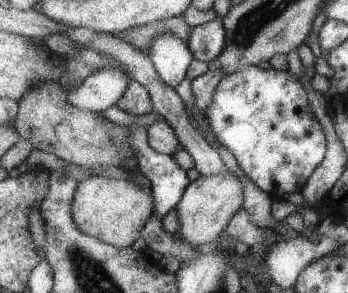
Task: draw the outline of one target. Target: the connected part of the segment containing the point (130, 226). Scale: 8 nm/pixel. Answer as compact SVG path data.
M99 176L86 178L78 184L72 204L73 218L85 234L119 248L130 247L137 238L141 238L145 224L155 212L156 199L151 188L146 188L131 179L111 179Z

